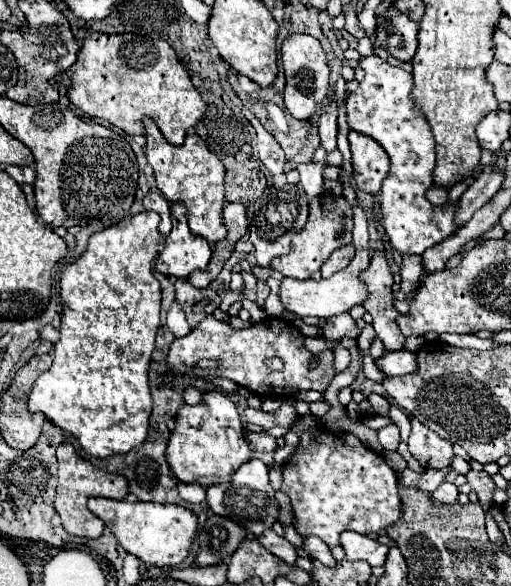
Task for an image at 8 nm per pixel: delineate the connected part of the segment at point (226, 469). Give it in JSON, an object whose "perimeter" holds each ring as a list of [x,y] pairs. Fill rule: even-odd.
{"perimeter":[[[218,389],[202,393],[198,405],[182,405],[176,413],[176,427],[170,435],[166,459],[174,475],[182,483],[200,483],[204,487],[230,481],[232,473],[252,457],[252,449],[244,439],[244,429],[236,405]]]}

